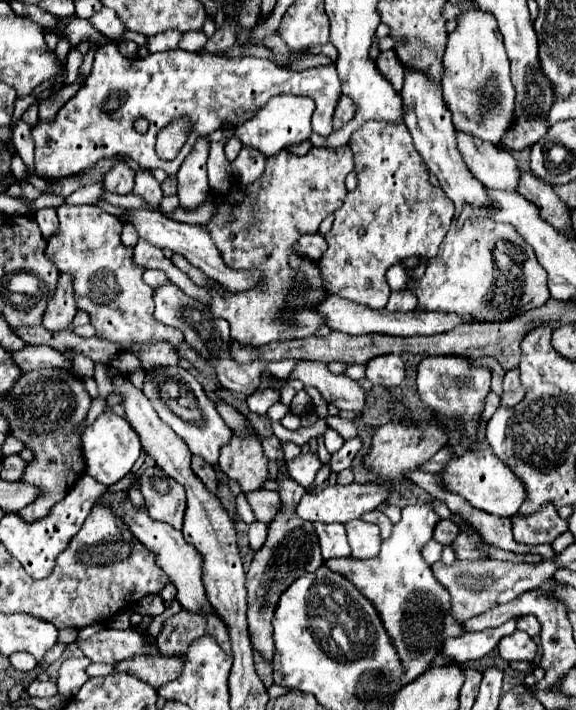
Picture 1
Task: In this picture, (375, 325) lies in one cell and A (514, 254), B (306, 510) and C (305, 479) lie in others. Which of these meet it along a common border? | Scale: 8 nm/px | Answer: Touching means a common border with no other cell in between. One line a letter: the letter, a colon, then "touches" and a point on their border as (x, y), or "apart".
A: touches (446, 313)
B: apart
C: apart

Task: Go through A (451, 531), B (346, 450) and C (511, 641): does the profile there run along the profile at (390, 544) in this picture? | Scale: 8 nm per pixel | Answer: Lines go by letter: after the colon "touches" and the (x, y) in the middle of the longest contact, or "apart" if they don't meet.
A: touches (434, 529)
B: apart
C: apart

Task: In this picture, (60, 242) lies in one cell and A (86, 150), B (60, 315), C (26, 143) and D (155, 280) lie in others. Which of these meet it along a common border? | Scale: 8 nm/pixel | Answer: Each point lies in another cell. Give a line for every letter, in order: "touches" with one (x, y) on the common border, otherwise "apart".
A: apart
B: touches (72, 288)
C: apart
D: touches (145, 282)

